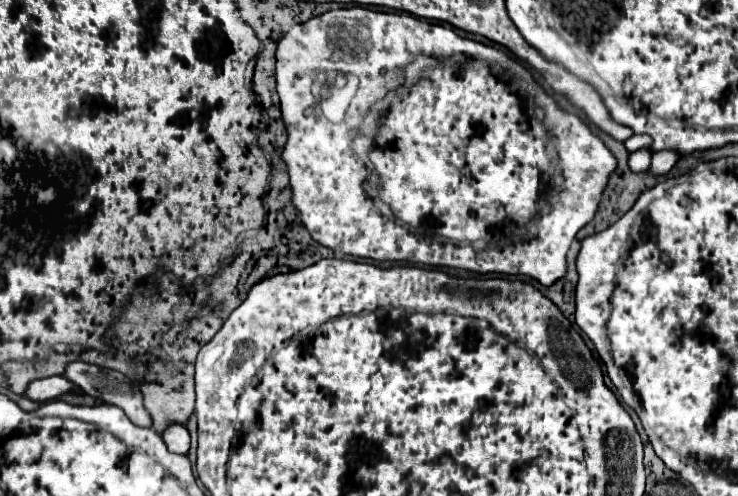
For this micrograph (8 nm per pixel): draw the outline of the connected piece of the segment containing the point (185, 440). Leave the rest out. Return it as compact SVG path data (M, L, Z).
M168 424L164 434L162 434L166 446L170 452L176 452L176 454L188 454L188 448L190 448L190 434L186 430L186 426L182 424Z

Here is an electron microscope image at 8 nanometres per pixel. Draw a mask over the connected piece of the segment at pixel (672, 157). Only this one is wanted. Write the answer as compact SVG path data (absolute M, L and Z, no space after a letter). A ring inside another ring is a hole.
M672 150L654 152L654 156L652 156L652 164L650 164L648 172L654 174L654 176L656 176L656 174L658 174L658 176L668 174L670 168L676 164L676 160L678 160L678 152L672 152Z

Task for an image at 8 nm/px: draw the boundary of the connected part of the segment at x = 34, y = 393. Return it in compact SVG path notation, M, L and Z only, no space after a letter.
M50 376L50 378L40 378L30 382L24 396L28 396L34 402L48 402L48 400L56 400L58 396L70 390L74 390L72 382L68 382L62 376Z

